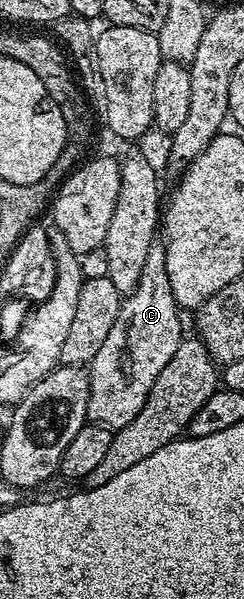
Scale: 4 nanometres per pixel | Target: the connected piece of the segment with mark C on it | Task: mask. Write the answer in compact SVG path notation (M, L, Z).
M154 242L147 250L143 274L139 274L135 290L122 299L115 326L111 326L99 354L95 354L87 366L87 417L92 423L116 430L127 426L127 422L132 422L135 414L143 410L143 402L147 402L147 394L151 394L155 378L159 378L163 366L175 358L175 350L179 350L181 345L180 315L175 294L171 294L171 282L167 282L165 245Z

